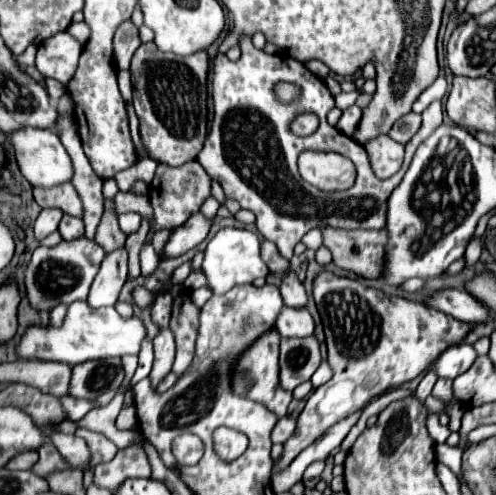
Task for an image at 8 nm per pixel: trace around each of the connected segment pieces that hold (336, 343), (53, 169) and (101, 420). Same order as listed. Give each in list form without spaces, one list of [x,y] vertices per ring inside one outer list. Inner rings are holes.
[[[322,269],[316,275],[312,295],[322,317],[328,363],[334,375],[310,395],[304,411],[298,417],[296,433],[284,443],[282,461],[274,465],[276,471],[290,465],[294,457],[322,437],[326,429],[346,419],[350,413],[356,413],[376,395],[400,387],[402,383],[424,373],[438,353],[464,341],[466,335],[476,327],[474,323],[458,321],[422,303],[386,295],[378,289],[362,285],[356,279],[338,277],[328,269]]]
[[[18,129],[18,133],[6,133],[10,137],[10,143],[14,145],[18,167],[22,169],[22,175],[32,183],[40,187],[54,187],[58,183],[70,181],[72,167],[70,157],[66,155],[66,149],[62,147],[58,135],[50,129]]]
[[[118,391],[118,395],[112,399],[112,403],[108,407],[102,407],[102,409],[94,409],[90,411],[84,419],[76,421],[76,427],[86,427],[90,431],[96,431],[96,433],[102,433],[106,435],[112,443],[116,443],[118,449],[124,449],[126,445],[132,443],[132,439],[136,437],[132,431],[120,431],[114,421],[120,413],[124,405],[124,397],[122,397],[122,391]]]

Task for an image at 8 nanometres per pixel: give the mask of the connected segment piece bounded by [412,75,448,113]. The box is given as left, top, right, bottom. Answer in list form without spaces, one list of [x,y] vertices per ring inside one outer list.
[[[438,75],[438,79],[436,79],[426,91],[422,91],[422,95],[414,101],[412,111],[414,111],[414,113],[422,113],[432,102],[441,100],[446,94],[447,88],[448,84],[444,75]]]

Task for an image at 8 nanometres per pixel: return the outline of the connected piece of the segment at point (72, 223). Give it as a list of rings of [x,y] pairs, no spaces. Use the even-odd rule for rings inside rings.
[[[64,215],[60,221],[60,227],[58,227],[62,239],[66,239],[66,241],[72,241],[74,237],[82,237],[84,235],[82,229],[84,229],[84,223],[78,217],[70,217],[70,215]]]

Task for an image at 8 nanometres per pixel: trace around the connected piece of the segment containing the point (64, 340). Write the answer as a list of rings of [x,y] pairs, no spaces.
[[[76,301],[68,307],[68,313],[60,327],[54,325],[30,325],[16,345],[16,353],[22,359],[38,361],[58,361],[68,365],[78,365],[92,359],[108,359],[122,355],[138,355],[140,343],[146,337],[146,329],[140,319],[122,319],[114,307],[90,309],[86,301]]]

